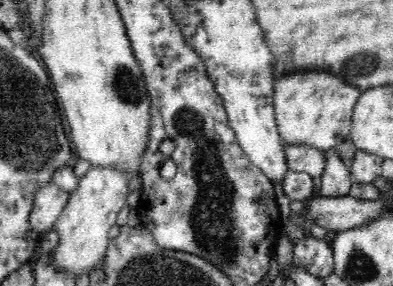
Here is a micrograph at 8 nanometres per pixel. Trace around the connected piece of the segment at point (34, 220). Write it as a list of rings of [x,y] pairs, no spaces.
[[[48,180],[40,184],[40,188],[36,188],[34,192],[34,204],[28,216],[30,228],[42,236],[50,232],[56,226],[64,208],[68,206],[68,200],[70,200],[70,192],[60,190],[56,182]]]

